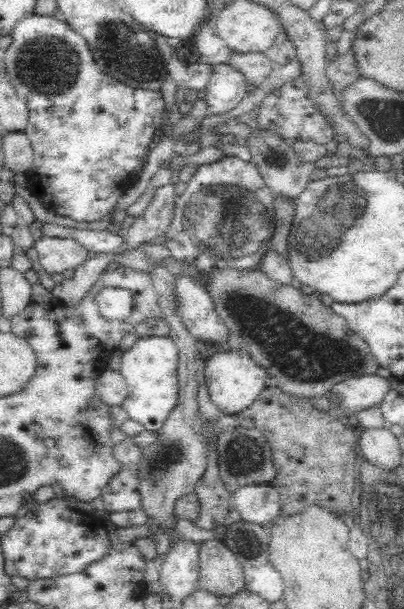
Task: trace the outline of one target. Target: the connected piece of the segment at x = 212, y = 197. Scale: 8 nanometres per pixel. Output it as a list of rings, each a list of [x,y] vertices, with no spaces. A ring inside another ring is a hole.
[[[225,155],[224,158],[209,164],[197,166],[193,176],[185,186],[179,189],[174,199],[172,222],[168,223],[162,235],[163,244],[170,250],[171,259],[182,264],[182,271],[174,275],[174,314],[180,316],[180,322],[196,338],[197,343],[206,353],[218,349],[226,349],[230,330],[220,319],[213,299],[207,290],[207,277],[216,270],[248,269],[260,270],[264,254],[270,249],[269,240],[275,232],[274,219],[275,196],[263,180],[262,174],[252,161],[240,159],[238,156]]]

